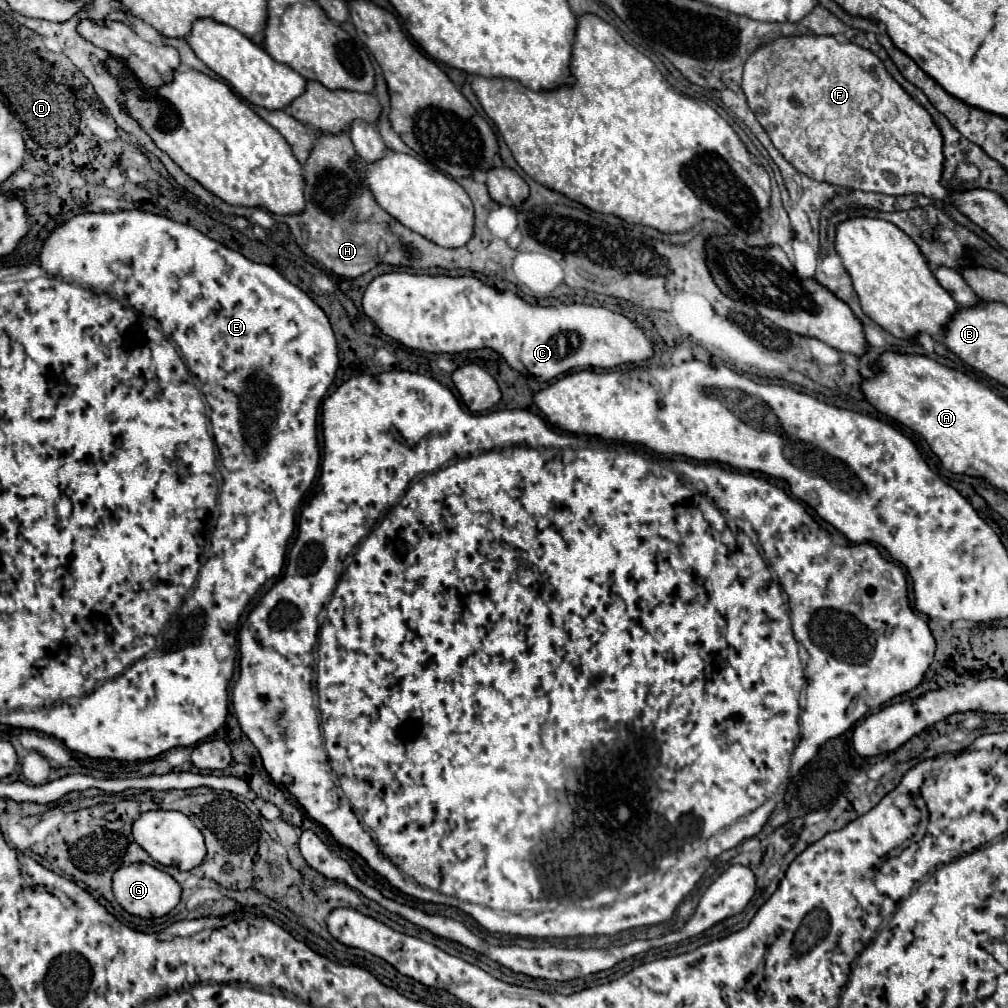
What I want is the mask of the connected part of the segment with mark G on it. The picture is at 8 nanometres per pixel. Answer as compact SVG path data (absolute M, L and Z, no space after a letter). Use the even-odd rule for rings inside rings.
M150 864L122 866L114 874L114 898L128 914L134 914L140 918L166 916L180 902L180 892L182 892L180 884L170 874L166 874L164 870L158 870Z

